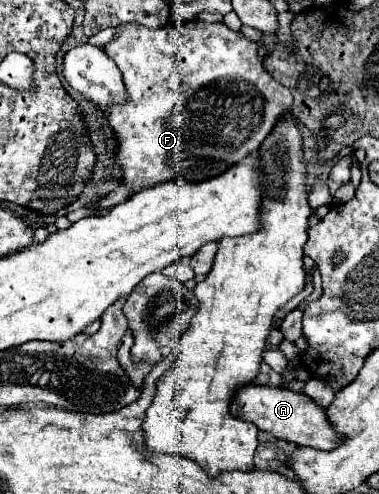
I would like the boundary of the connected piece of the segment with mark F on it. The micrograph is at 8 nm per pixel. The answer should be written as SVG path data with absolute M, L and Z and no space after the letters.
M189 20L189 22L175 22L175 24L169 24L169 26L163 26L163 28L145 28L145 26L127 24L121 30L121 34L117 36L117 40L109 42L107 48L103 48L103 50L119 66L119 70L123 74L125 88L127 88L125 102L109 106L109 124L115 130L115 136L117 136L117 142L119 142L117 162L123 168L123 180L127 184L131 184L133 188L147 188L147 186L153 186L153 184L159 184L159 182L165 182L165 180L171 180L171 178L205 180L205 178L211 178L211 176L217 176L217 174L225 172L231 164L241 162L249 152L257 150L263 144L263 140L271 134L275 124L293 106L291 90L285 88L283 84L279 84L271 74L267 74L263 70L263 64L257 58L257 44L251 42L249 38L245 38L241 32L233 32L223 22L209 24L209 22L201 22L201 20Z

